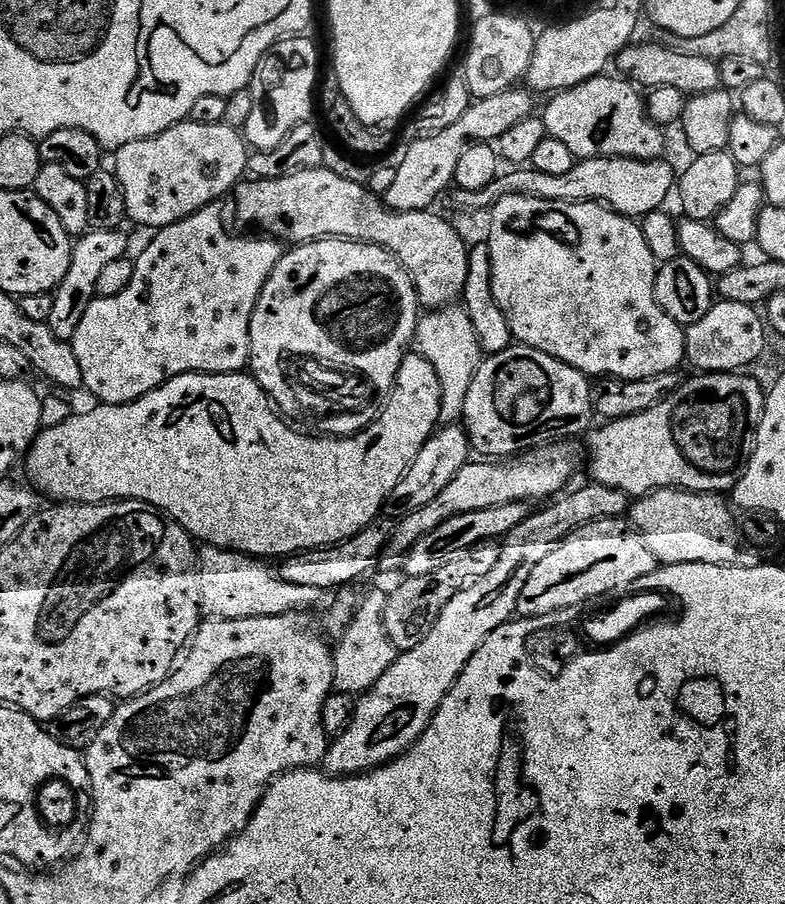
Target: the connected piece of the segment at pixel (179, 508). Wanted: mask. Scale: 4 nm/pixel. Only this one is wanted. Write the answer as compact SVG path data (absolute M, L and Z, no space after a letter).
M415 350L409 351L398 370L395 386L392 387L391 392L387 393L386 403L381 407L379 416L364 431L343 438L325 438L320 434L312 434L312 437L308 437L304 432L295 432L294 429L288 428L289 421L277 411L256 377L244 372L187 372L181 376L175 376L173 380L165 382L161 388L147 392L142 398L132 400L129 404L100 402L95 406L97 408L92 408L89 412L80 412L77 416L66 417L61 424L56 424L53 428L45 427L32 441L31 447L26 452L29 476L27 479L41 493L44 491L46 495L53 496L53 501L73 504L143 500L145 504L159 510L163 515L175 520L177 524L181 524L189 536L197 541L205 540L203 542L205 545L242 552L253 558L268 558L264 556L286 558L291 554L307 553L304 552L307 548L320 548L323 544L340 544L343 540L358 535L368 523L371 525L377 519L375 516L383 510L384 503L387 505L391 501L392 492L410 470L414 458L418 458L422 446L426 446L432 433L441 427L442 382L438 380L438 370L426 357Z

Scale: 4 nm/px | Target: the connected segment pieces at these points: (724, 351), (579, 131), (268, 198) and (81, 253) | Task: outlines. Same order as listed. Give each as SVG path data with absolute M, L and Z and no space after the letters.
M720 300L713 303L706 318L687 325L684 334L684 355L687 363L693 364L696 370L707 374L710 372L734 372L748 370L752 363L764 352L764 332L766 320L760 316L755 307L742 302Z
M603 74L582 81L580 84L558 91L542 111L542 119L549 136L558 138L580 160L594 160L598 156L626 156L638 160L654 160L665 155L665 129L648 117L646 100L639 96L637 85L619 75Z
M328 166L315 168L302 168L295 172L291 172L286 176L274 177L272 179L248 178L236 185L234 189L234 197L236 196L236 216L244 224L249 224L252 228L261 228L261 233L271 234L273 237L279 238L281 241L293 240L293 245L311 244L313 240L326 240L335 238L338 240L358 240L361 244L376 244L380 248L387 248L393 256L399 260L400 265L404 267L412 282L416 286L416 295L420 297L420 303L425 309L439 310L445 306L451 305L453 302L461 299L464 287L466 286L467 264L469 247L464 240L456 232L455 227L451 223L444 221L442 217L435 216L435 211L425 210L423 212L395 212L390 210L388 205L384 203L379 195L369 191L363 183L360 184L356 180L347 180L344 176L339 176L336 172L331 172Z
M111 228L110 230L89 230L79 237L72 245L72 261L70 270L66 270L66 278L52 292L52 305L50 306L50 318L47 320L49 328L54 330L54 334L60 340L71 341L72 336L78 330L78 322L82 322L82 314L91 306L92 301L96 299L96 283L102 274L102 270L109 262L125 259L128 248L128 236L124 230Z

